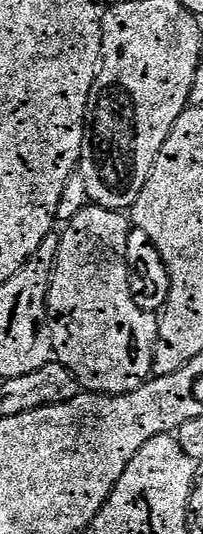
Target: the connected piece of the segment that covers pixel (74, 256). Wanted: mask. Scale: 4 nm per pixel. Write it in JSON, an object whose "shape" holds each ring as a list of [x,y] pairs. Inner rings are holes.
{"shape":[[[88,205],[65,224],[46,298],[52,355],[78,378],[79,388],[99,395],[140,389],[154,370],[159,316],[138,306],[130,292],[126,247],[132,223],[123,212]]]}

